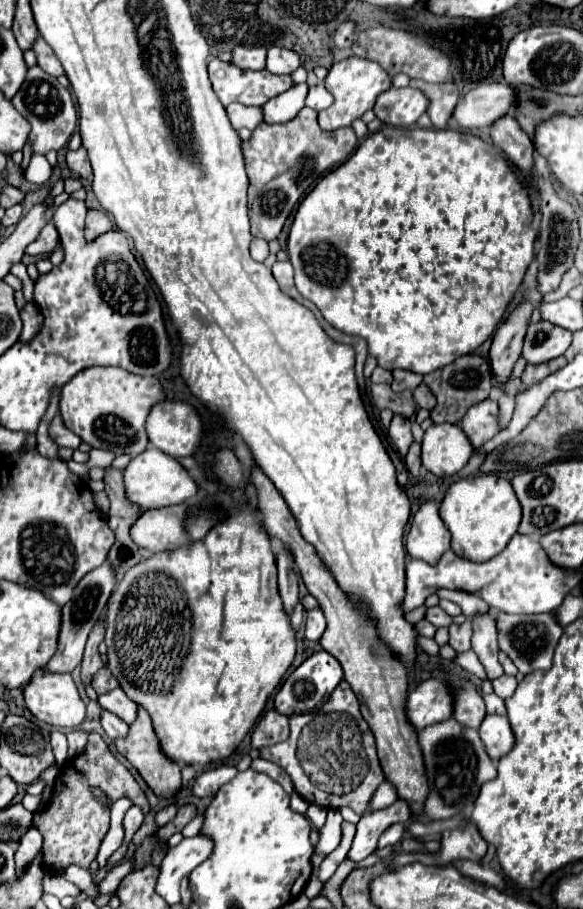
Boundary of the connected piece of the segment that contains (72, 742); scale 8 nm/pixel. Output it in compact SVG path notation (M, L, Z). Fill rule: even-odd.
M71 731L67 733L67 741L69 741L69 757L75 757L87 745L87 733Z

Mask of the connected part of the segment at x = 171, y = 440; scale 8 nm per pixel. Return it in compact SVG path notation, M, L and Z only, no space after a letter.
M165 401L151 409L147 417L147 435L157 449L175 459L183 459L199 451L205 425L193 405Z

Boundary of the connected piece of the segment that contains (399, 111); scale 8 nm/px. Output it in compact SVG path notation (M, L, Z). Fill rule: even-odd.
M391 87L377 97L373 111L385 125L411 127L427 111L427 107L429 99L425 99L425 93L413 87ZM387 107L391 107L391 111L387 111Z

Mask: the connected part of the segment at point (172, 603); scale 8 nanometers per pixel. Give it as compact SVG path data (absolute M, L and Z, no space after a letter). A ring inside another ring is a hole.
M243 503L239 515L233 515L233 517L217 523L205 535L205 539L201 539L201 541L197 541L189 547L181 547L177 551L155 553L151 559L147 559L147 561L135 565L133 569L129 569L125 573L125 577L117 583L113 595L107 603L105 643L109 647L109 651L107 651L109 671L117 677L117 681L119 681L121 689L127 693L127 697L131 701L143 705L147 709L147 713L151 715L151 723L153 723L153 729L159 737L159 747L165 753L165 757L169 757L175 763L197 765L197 771L203 771L203 767L213 763L213 761L221 761L221 759L229 757L239 747L239 743L245 739L245 735L251 731L251 727L257 723L259 715L265 709L265 703L267 703L269 695L275 691L275 687L279 685L281 677L291 667L293 657L295 657L295 631L291 629L289 617L285 615L283 603L279 599L275 557L273 557L273 551L271 551L271 545L269 545L269 535L261 529L261 521L259 521L257 513ZM141 677L175 677L175 681L167 691L153 693L153 691L143 691L141 689L141 683L139 683Z

